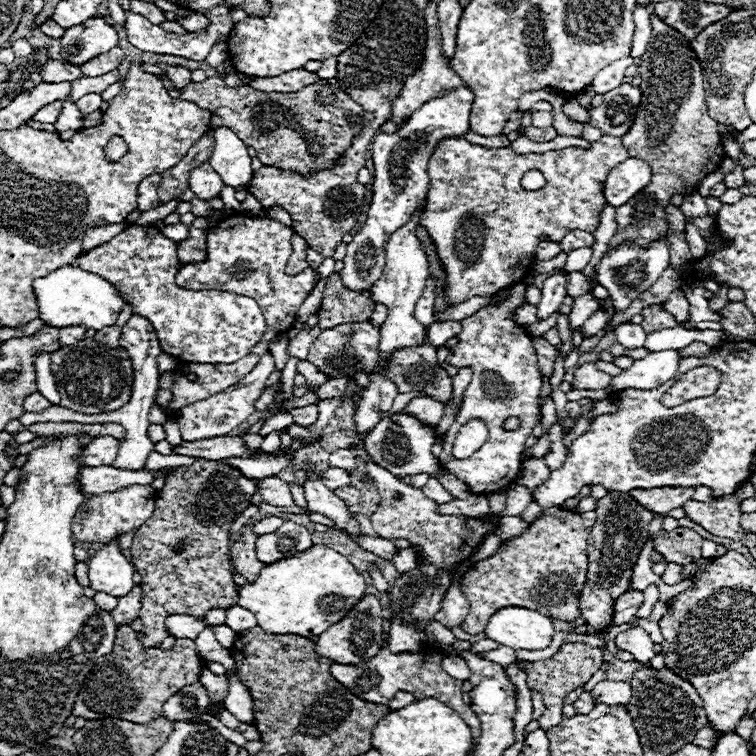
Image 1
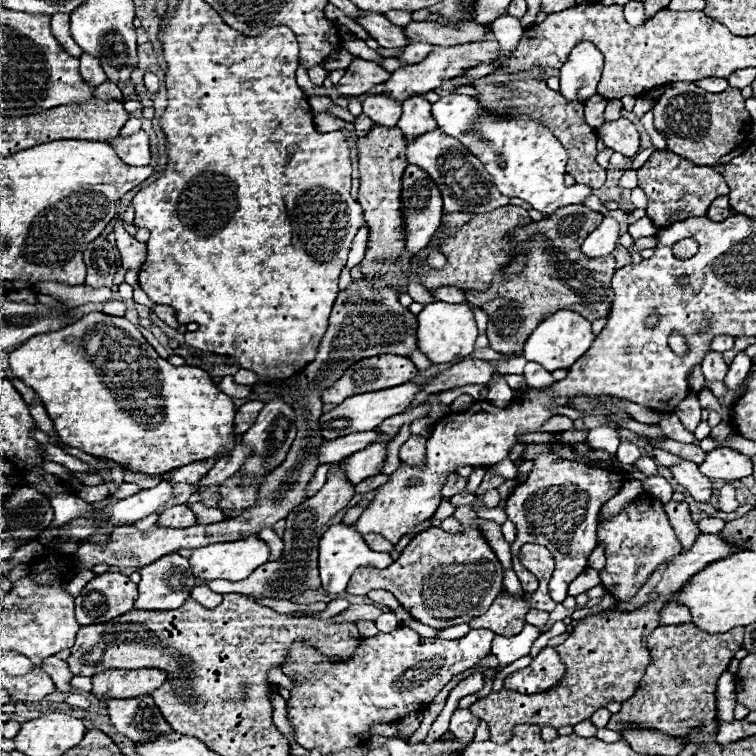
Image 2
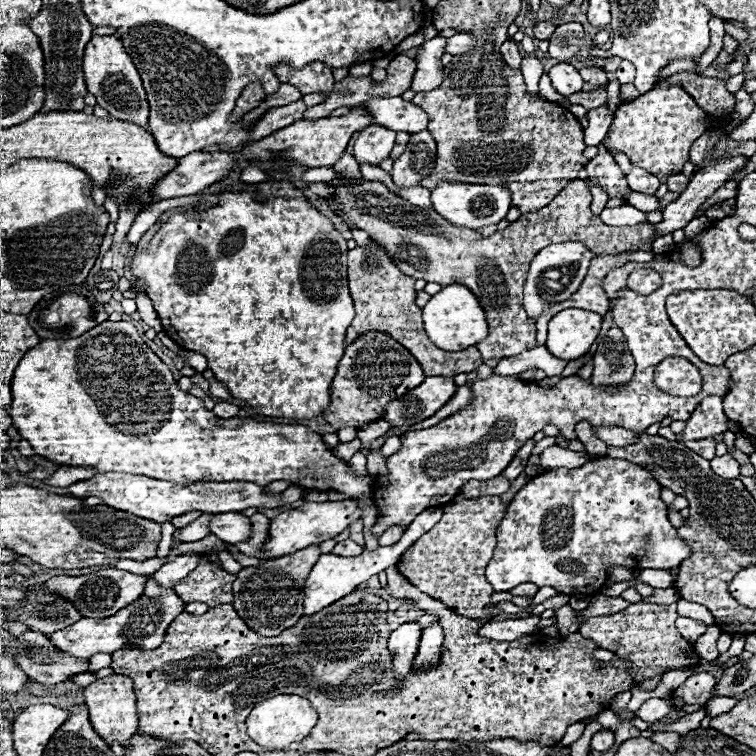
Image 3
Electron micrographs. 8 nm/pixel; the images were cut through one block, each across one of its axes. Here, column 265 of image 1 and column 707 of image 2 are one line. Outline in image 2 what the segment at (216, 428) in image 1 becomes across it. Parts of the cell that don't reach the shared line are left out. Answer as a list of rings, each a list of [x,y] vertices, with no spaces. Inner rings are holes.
[[[710,352],[704,362],[702,362],[702,374],[704,374],[704,384],[702,388],[708,388],[708,382],[716,382],[716,380],[724,380],[728,372],[728,366],[724,364],[722,352]]]

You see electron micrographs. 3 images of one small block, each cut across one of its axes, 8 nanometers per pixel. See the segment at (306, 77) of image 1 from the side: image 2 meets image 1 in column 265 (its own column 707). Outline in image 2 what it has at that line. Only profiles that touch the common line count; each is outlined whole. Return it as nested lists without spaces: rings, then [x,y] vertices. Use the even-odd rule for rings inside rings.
[[[702,78],[696,82],[700,88],[704,88],[706,92],[712,92],[712,94],[718,94],[728,87],[728,82],[726,78]]]

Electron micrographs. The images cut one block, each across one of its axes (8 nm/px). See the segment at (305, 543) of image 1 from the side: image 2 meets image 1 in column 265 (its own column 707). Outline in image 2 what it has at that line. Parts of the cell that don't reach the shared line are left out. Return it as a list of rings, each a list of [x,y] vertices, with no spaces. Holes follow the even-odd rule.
[[[700,534],[698,540],[696,540],[696,544],[692,546],[692,550],[682,550],[674,560],[664,562],[662,566],[658,566],[658,570],[648,578],[648,582],[640,588],[640,592],[638,592],[632,600],[628,600],[628,602],[618,602],[614,608],[616,608],[616,610],[622,610],[622,612],[624,612],[624,610],[634,610],[636,606],[642,606],[644,602],[648,602],[648,600],[650,600],[650,594],[668,596],[670,592],[674,592],[674,590],[678,590],[680,586],[684,586],[690,576],[698,574],[702,568],[706,568],[708,564],[716,562],[718,558],[726,558],[726,556],[730,556],[730,554],[734,554],[734,552],[736,552],[736,548],[732,548],[730,544],[726,544],[724,540],[720,540],[718,534]]]

